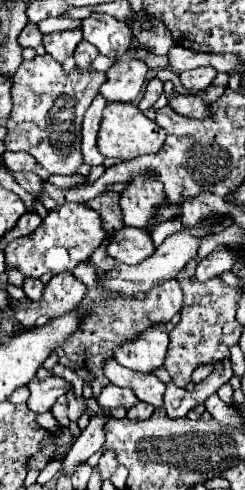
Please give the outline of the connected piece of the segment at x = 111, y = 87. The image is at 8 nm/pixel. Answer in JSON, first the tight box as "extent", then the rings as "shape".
{"extent":[100,55,146,103],"shape":[[[122,55],[116,59],[114,67],[106,71],[108,79],[100,87],[100,95],[108,99],[108,103],[134,103],[134,99],[140,95],[146,73],[146,63],[130,55]]]}

